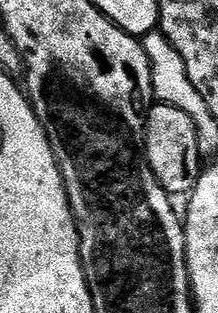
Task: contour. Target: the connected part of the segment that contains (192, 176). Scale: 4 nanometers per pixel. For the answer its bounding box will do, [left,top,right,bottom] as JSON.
[143,103,202,198]

